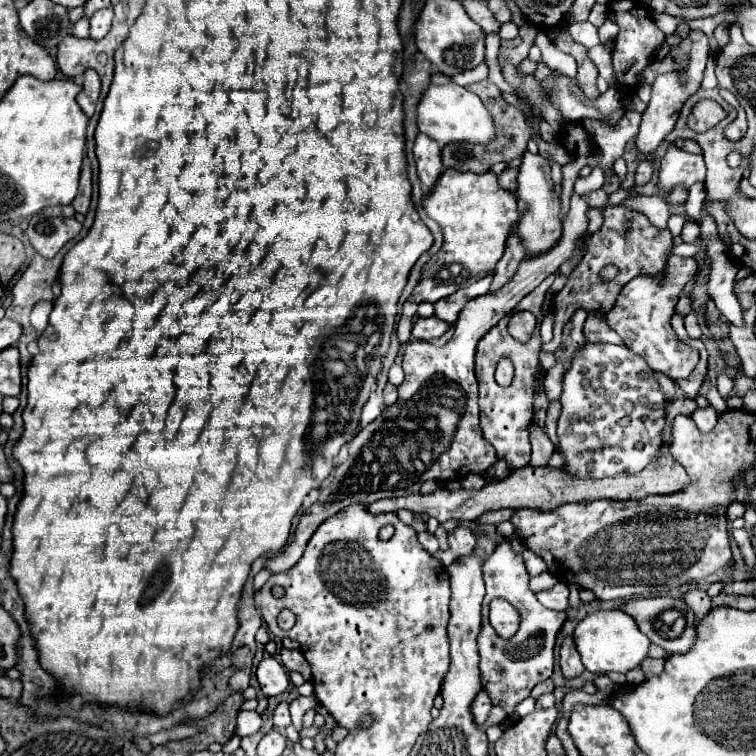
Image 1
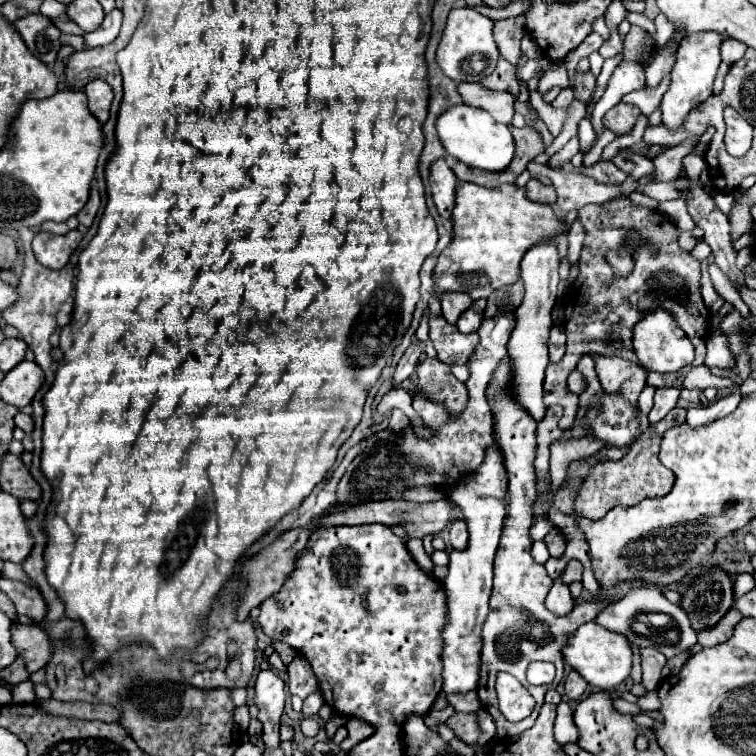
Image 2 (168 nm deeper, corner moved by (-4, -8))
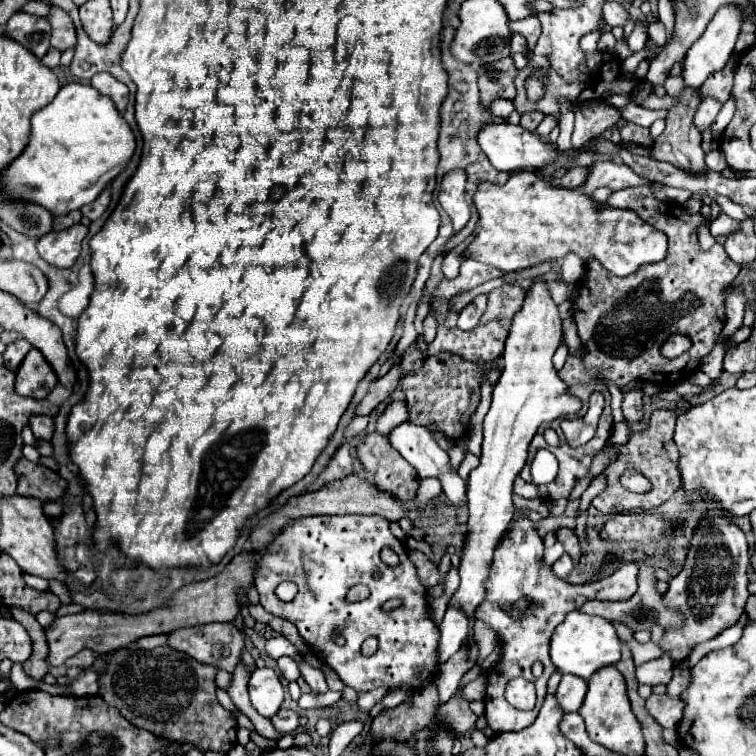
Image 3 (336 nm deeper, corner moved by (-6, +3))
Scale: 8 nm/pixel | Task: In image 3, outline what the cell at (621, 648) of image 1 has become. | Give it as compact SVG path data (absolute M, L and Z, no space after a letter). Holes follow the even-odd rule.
M571 611L565 617L565 621L553 631L551 661L561 675L571 673L581 679L589 679L597 669L615 665L619 659L621 659L621 641L615 633L615 627L603 617Z

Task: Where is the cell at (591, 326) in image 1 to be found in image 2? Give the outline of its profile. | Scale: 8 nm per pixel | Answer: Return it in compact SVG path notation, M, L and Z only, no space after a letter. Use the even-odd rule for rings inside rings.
M593 356L593 360L601 386L609 392L621 388L625 392L625 398L637 404L637 396L645 388L647 370L617 356Z

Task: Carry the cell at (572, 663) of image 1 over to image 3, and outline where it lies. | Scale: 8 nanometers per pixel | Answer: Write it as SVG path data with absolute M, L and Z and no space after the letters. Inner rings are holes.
M563 675L555 697L557 697L563 713L573 713L573 711L579 711L579 707L583 705L585 693L587 693L585 679L575 677L575 675Z

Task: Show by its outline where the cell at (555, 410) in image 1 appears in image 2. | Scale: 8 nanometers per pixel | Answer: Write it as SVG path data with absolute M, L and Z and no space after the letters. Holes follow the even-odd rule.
M555 440L551 444L551 482L561 484L565 478L565 470L571 462L587 458L601 450L603 442L597 440Z

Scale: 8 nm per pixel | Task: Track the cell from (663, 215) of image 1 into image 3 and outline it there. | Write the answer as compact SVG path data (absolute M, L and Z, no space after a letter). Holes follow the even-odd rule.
M481 157L477 163L473 163L473 165L467 167L467 177L469 177L469 181L475 183L475 185L479 185L479 183L483 183L483 181L503 185L503 183L509 179L509 173L493 171L493 165L487 161L487 157Z

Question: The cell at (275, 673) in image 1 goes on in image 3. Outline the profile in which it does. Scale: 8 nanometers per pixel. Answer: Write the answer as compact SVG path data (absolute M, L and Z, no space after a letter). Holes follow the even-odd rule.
M269 667L255 669L249 679L249 697L257 713L271 719L283 703L283 685L279 675Z

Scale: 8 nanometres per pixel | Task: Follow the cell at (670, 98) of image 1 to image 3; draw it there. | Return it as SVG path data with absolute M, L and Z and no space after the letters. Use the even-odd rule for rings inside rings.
M725 5L723 9L719 9L713 17L713 21L707 25L705 33L689 47L685 59L683 59L683 79L685 79L685 85L689 87L699 87L705 83L705 79L723 69L725 63L729 61L733 49L735 49L735 41L737 41L737 35L741 31L741 25L745 23L745 13L743 9L739 9L739 5Z

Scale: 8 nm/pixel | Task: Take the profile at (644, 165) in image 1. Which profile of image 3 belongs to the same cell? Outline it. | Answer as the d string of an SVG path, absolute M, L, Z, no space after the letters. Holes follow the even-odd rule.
M703 97L703 99L701 99L699 109L697 109L697 113L695 113L695 125L699 127L699 131L707 129L707 127L715 121L717 113L721 111L721 107L723 107L723 105L721 105L717 99L713 99L713 97Z

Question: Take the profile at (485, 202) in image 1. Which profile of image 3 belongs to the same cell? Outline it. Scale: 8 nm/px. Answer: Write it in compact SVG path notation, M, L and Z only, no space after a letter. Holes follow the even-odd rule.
M525 171L513 173L505 185L481 183L473 195L473 203L481 215L481 221L479 221L479 233L469 245L469 249L465 251L465 257L471 257L487 265L495 265L503 271L521 271L545 261L559 261L567 253L575 253L577 257L581 257L583 263L589 263L591 259L595 259L613 275L625 277L635 273L643 265L661 261L667 253L665 233L645 223L635 211L615 209L611 205L597 203L589 195L575 189L553 187L549 181L539 179L533 173L525 173Z

